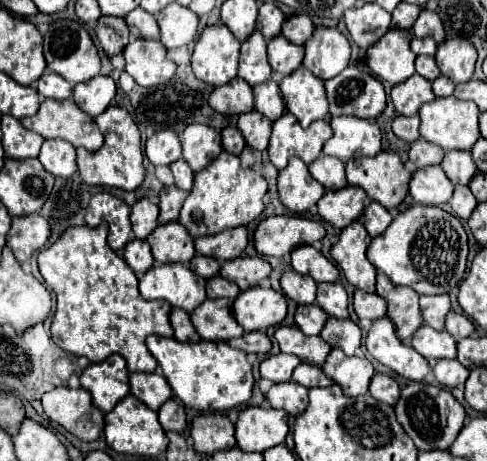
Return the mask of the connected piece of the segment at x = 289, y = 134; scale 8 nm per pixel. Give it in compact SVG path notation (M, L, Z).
M285 112L279 120L273 122L269 160L277 170L285 168L291 156L301 158L305 164L311 164L321 156L321 148L331 138L331 134L331 126L325 120L301 128L297 118L291 112Z

